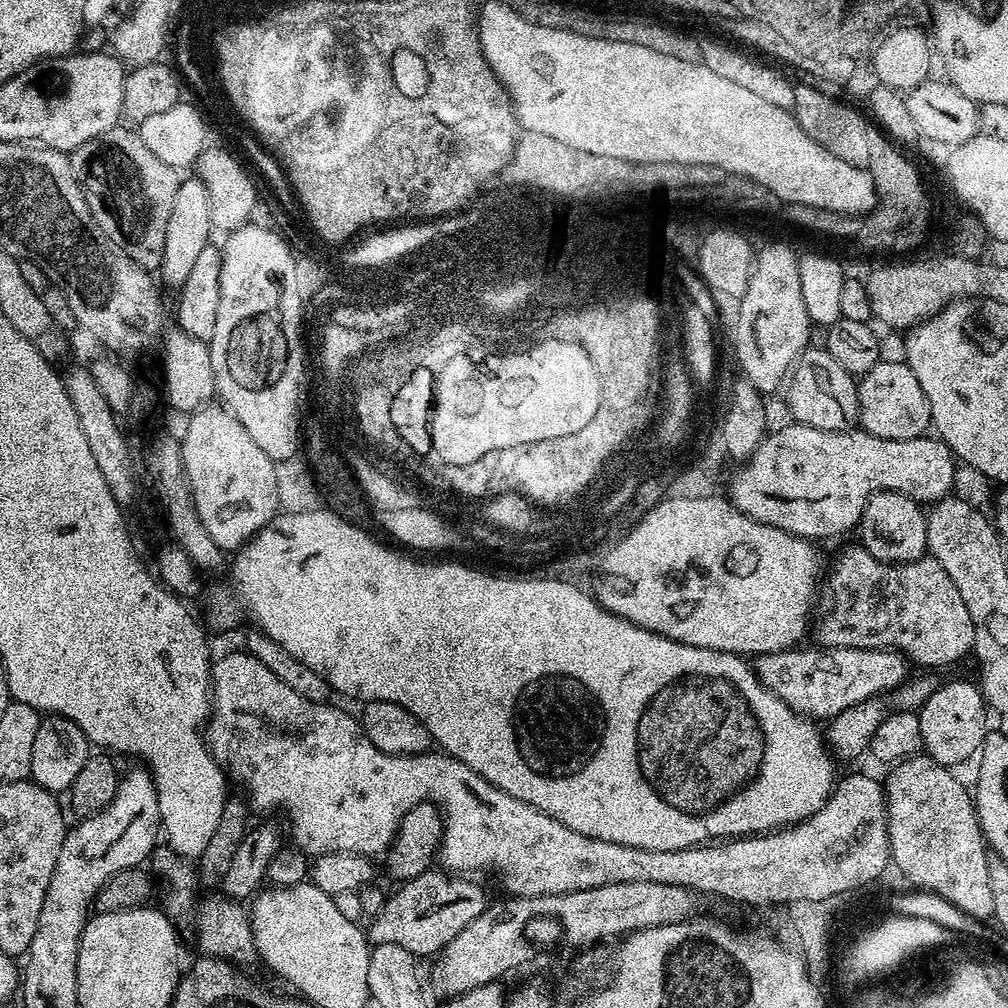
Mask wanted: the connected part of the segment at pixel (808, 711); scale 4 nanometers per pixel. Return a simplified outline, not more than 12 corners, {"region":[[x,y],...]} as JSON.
{"region":[[804,647],[757,655],[757,678],[827,722],[899,688],[896,650]]}

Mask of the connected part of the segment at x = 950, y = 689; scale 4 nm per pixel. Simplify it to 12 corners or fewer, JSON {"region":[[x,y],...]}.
{"region":[[973,681],[941,683],[918,710],[923,751],[945,766],[984,747]]}

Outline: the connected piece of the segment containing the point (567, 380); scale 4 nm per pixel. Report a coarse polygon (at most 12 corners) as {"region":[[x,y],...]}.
{"region":[[582,345],[446,361],[431,405],[445,465],[594,418]]}

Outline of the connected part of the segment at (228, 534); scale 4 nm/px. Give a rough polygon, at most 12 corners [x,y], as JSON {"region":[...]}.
{"region":[[223,406],[179,441],[193,508],[225,553],[277,515],[277,461]]}

